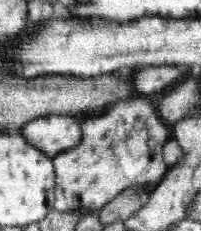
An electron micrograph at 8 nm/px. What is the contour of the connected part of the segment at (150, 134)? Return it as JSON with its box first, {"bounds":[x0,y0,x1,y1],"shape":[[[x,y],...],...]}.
{"bounds":[52,95,171,214],"shape":[[[140,95],[133,100],[112,103],[105,114],[85,120],[83,124],[78,124],[78,128],[81,129],[81,139],[77,146],[70,147],[52,158],[56,182],[54,208],[59,212],[88,214],[91,211],[93,214],[125,190],[143,188],[149,184],[159,185],[169,169],[163,160],[162,150],[171,136],[171,130],[167,123],[162,122],[159,115],[155,114],[155,104],[151,104],[151,100],[143,100]]]}

